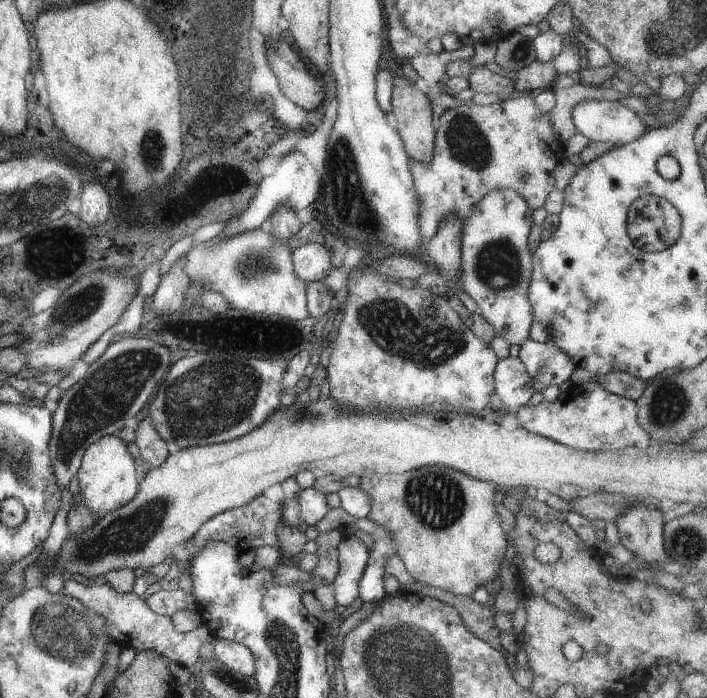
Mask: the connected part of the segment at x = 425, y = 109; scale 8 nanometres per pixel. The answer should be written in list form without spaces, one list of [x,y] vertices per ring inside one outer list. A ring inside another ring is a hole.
[[[412,82],[395,86],[391,104],[407,154],[414,161],[430,165],[434,157],[435,130],[432,105],[426,94],[418,93]]]

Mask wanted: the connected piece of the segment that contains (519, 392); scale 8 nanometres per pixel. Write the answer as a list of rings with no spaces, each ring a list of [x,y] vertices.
[[[519,358],[500,359],[493,373],[495,394],[506,407],[518,410],[535,394],[534,380],[528,375],[526,366]]]

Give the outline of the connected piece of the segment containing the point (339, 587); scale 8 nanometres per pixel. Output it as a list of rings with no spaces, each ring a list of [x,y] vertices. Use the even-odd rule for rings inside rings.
[[[355,535],[343,539],[339,545],[339,572],[333,583],[339,610],[348,610],[359,598],[359,583],[369,562],[369,552]]]

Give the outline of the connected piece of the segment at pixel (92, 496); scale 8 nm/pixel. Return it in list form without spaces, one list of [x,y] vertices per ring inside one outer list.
[[[116,434],[105,435],[84,452],[76,476],[80,485],[81,502],[88,512],[100,516],[126,505],[139,490],[140,478],[136,474],[134,458],[130,455],[127,444]]]

